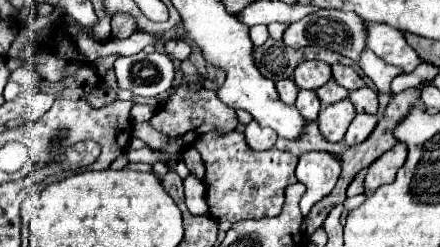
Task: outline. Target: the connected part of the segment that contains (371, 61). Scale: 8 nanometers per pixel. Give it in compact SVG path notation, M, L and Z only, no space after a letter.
M363 52L359 66L363 68L363 72L373 80L373 84L377 86L379 94L389 94L391 96L391 80L401 74L399 68L393 68L389 64L385 64L381 58L377 58L373 52Z

